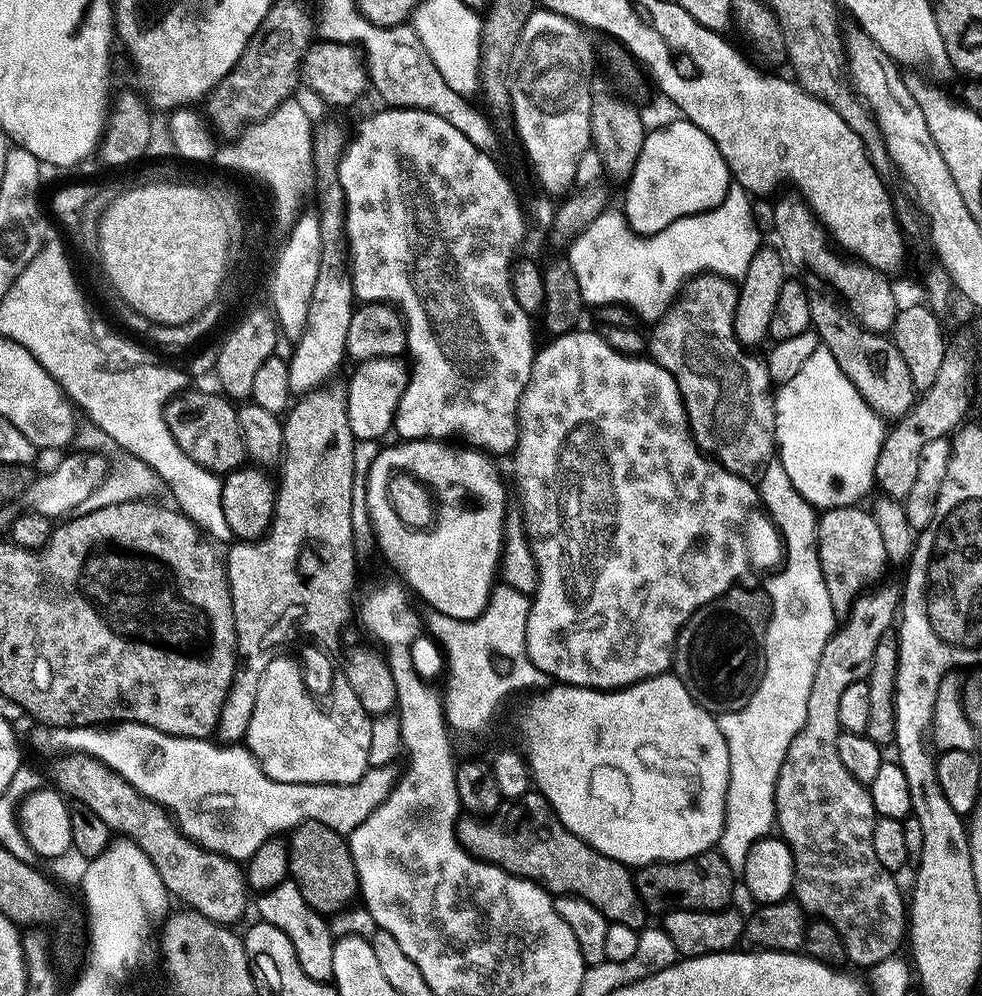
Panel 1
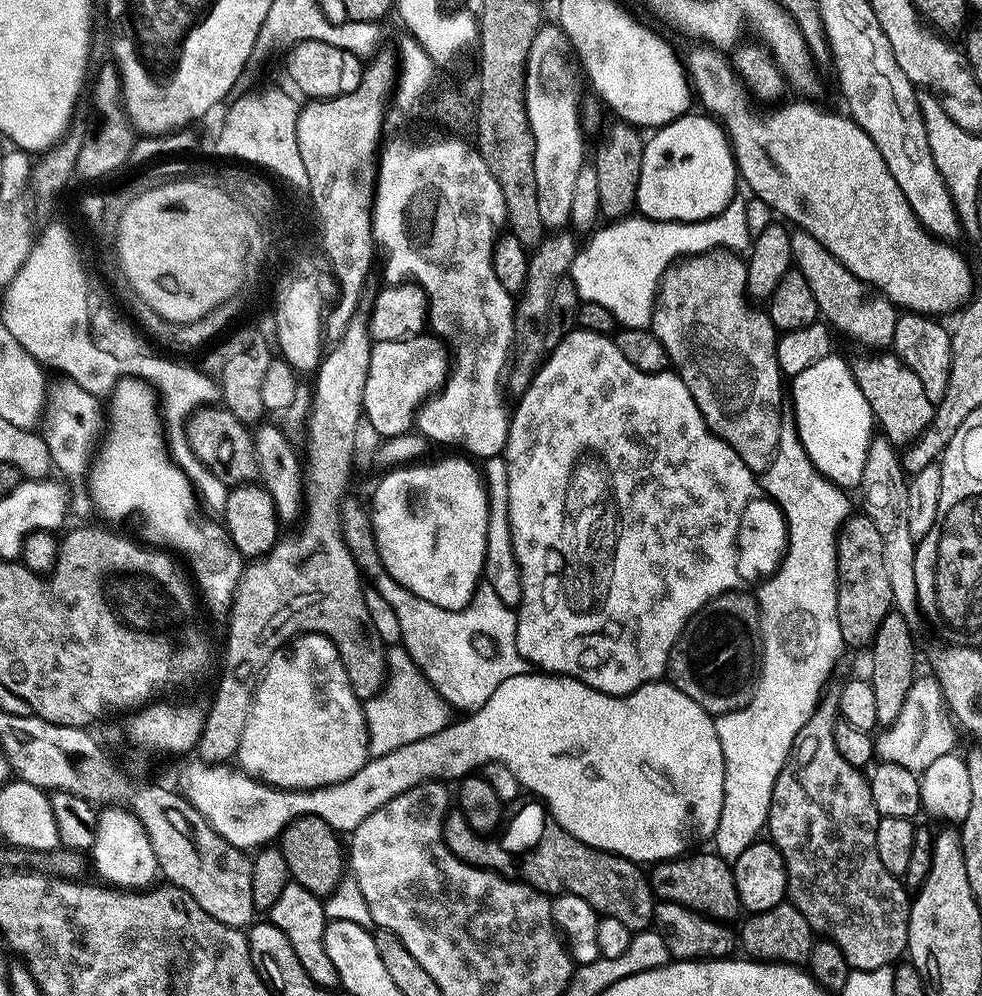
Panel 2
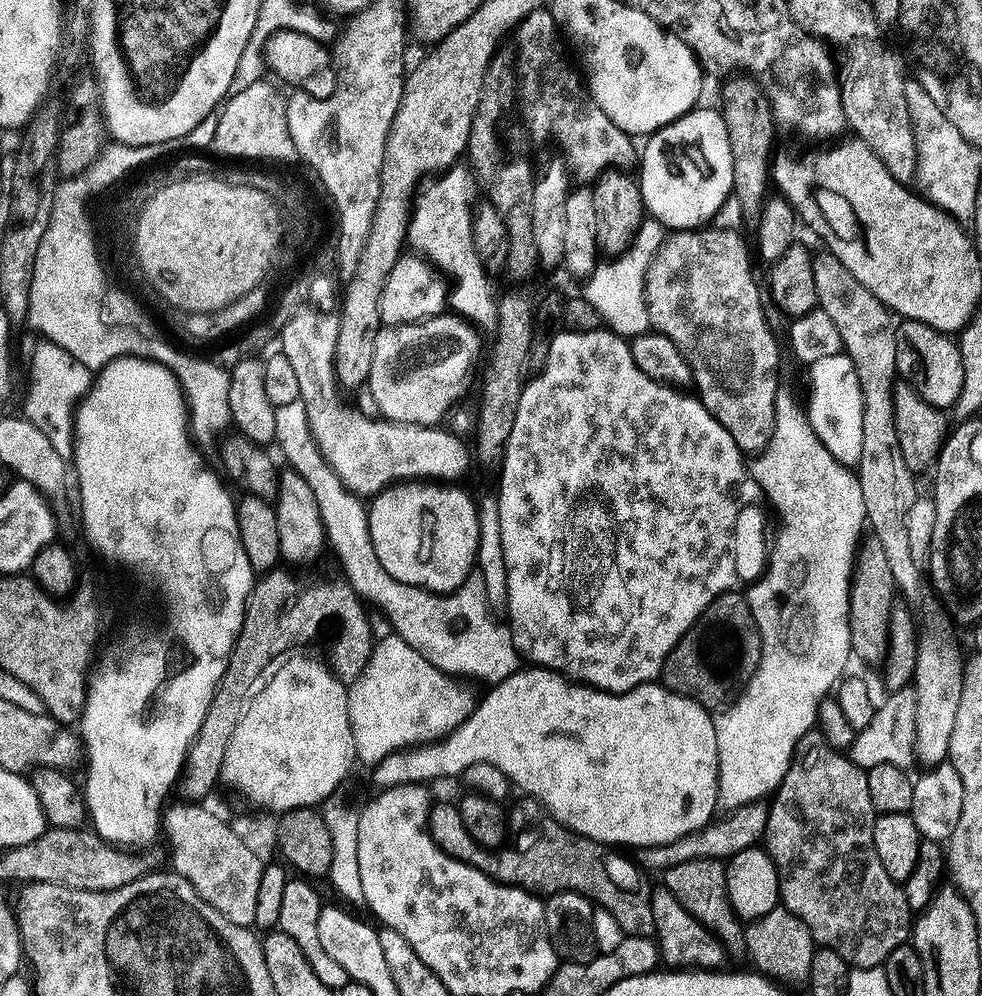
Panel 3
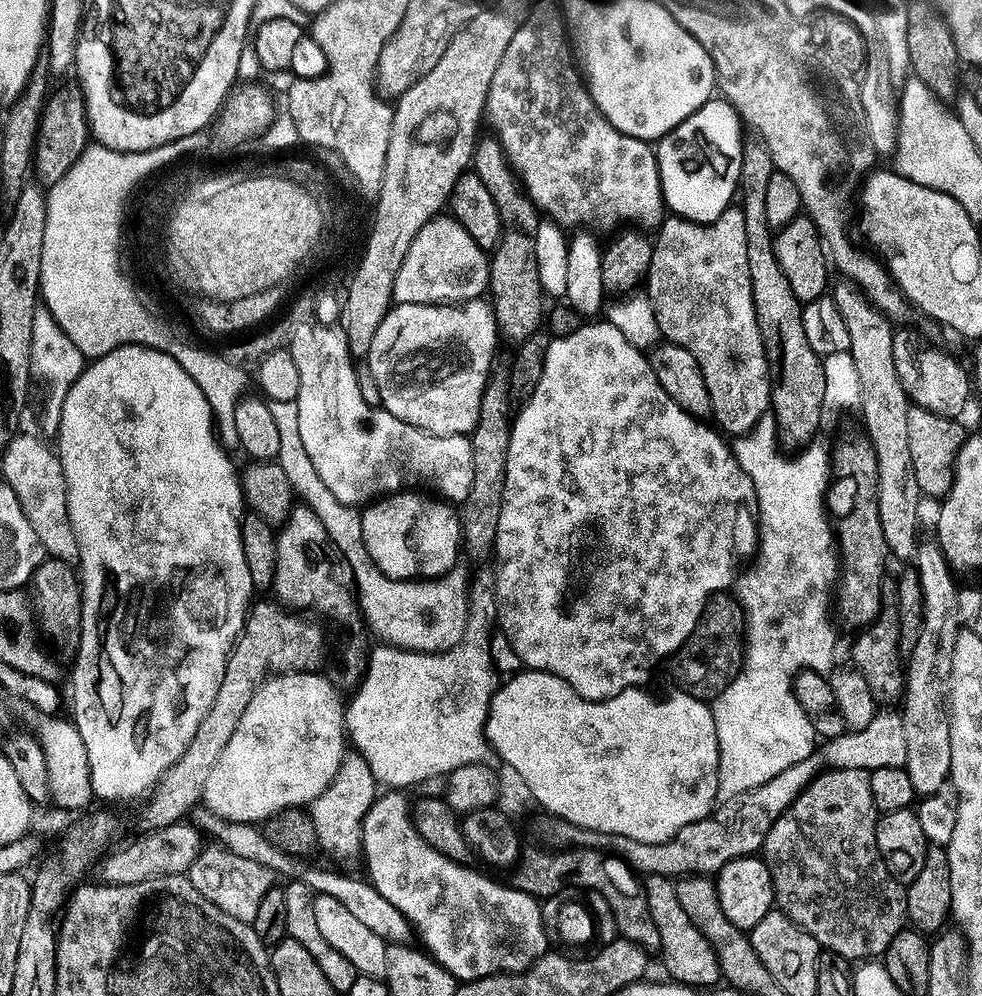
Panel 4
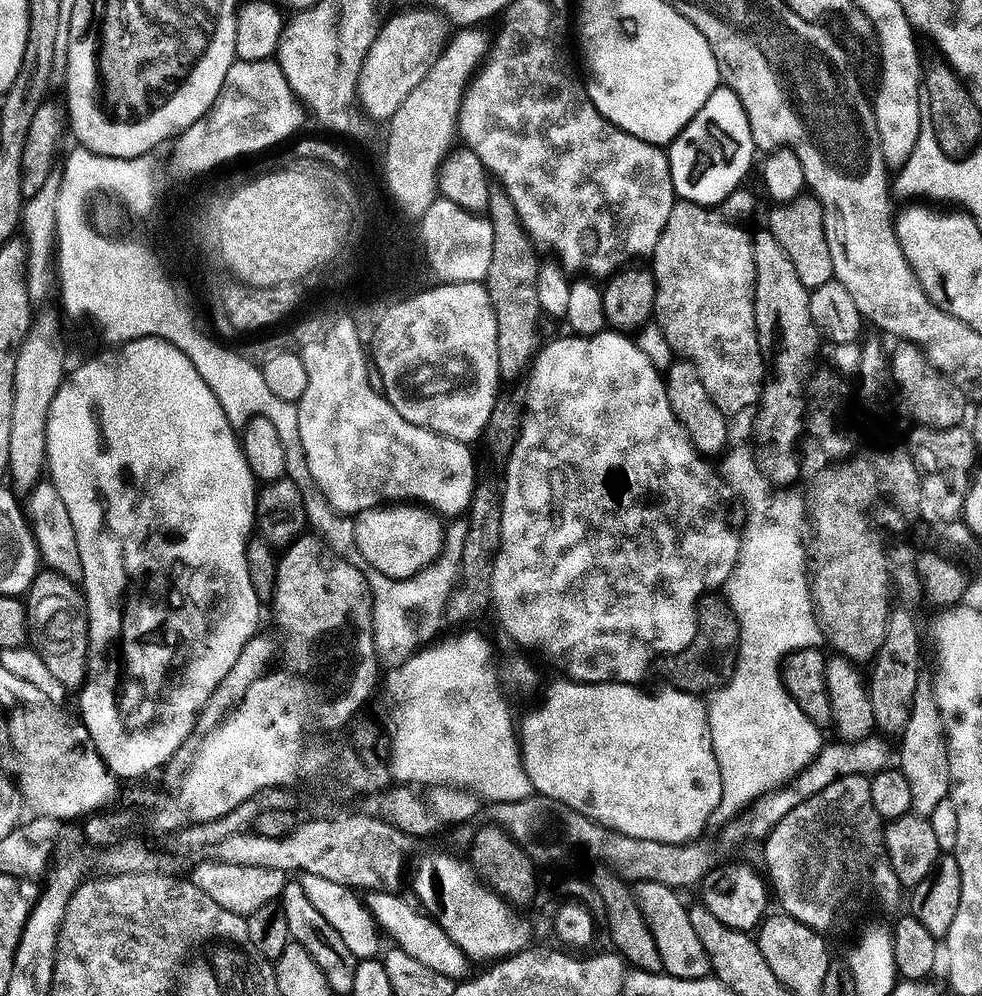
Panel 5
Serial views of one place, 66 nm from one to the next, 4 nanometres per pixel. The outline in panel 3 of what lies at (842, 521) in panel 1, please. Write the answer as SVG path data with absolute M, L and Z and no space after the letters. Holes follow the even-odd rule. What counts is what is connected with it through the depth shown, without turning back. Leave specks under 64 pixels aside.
M875 538L865 539L858 548L850 598L850 634L852 650L857 661L865 660L868 664L880 666L888 659L891 612L897 600L898 589L882 544Z

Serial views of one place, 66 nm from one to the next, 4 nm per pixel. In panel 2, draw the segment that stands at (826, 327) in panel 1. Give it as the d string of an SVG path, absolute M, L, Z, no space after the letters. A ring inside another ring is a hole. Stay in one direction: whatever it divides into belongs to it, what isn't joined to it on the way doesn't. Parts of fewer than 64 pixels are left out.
M862 355L866 356L851 361L852 374L869 406L872 407L879 431L891 444L896 445L897 449L907 449L915 444L917 438L932 425L932 421L936 419L937 405L926 394L926 386L922 386L922 378L918 378L914 370L905 366L899 355Z

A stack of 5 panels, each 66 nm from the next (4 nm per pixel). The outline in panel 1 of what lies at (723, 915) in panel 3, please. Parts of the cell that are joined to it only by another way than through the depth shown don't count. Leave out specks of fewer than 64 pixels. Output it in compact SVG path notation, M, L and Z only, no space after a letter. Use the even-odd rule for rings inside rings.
M713 850L677 864L649 864L639 869L639 890L649 913L667 914L673 909L685 908L691 912L723 912L731 909L732 895L738 888L737 873L721 856Z

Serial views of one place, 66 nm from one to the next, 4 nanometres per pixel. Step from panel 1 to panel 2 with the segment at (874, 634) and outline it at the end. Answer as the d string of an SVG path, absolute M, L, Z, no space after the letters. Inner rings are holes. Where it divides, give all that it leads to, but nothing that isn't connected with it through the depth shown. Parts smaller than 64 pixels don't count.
M836 690L825 691L820 698L820 704L816 708L815 714L806 721L802 730L796 739L796 745L793 746L792 752L788 755L786 766L782 774L778 774L778 782L774 786L772 795L772 805L768 815L768 826L766 829L771 843L775 844L776 849L782 854L786 862L786 874L788 875L788 899L787 903L794 905L798 914L810 922L813 933L817 937L829 940L842 954L846 954L846 962L853 972L869 972L870 970L882 970L883 968L892 968L899 965L905 959L908 951L908 939L910 938L910 914L912 913L912 900L910 892L897 877L882 866L882 858L878 858L878 826L880 825L881 816L877 806L874 804L874 795L871 794L869 777L861 769L850 766L842 754L838 754L838 746L834 743L834 730L836 722L840 719L840 694Z

